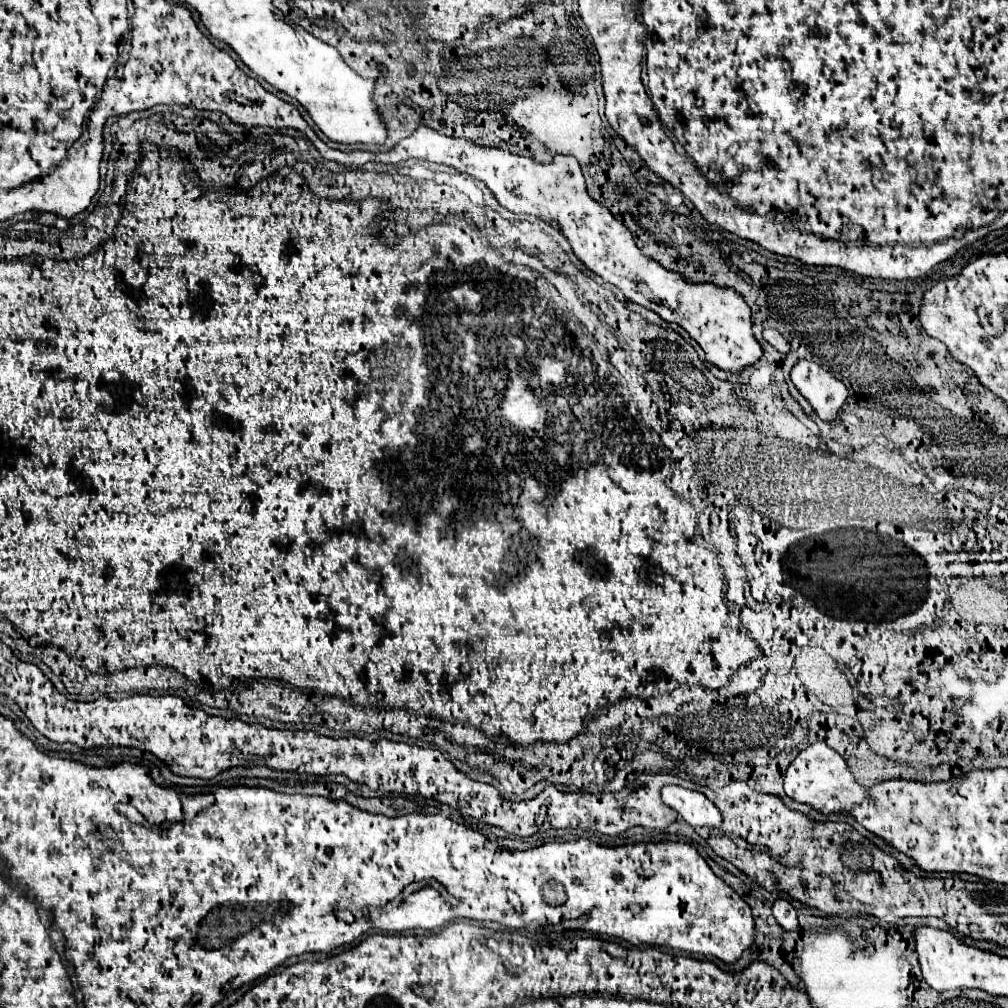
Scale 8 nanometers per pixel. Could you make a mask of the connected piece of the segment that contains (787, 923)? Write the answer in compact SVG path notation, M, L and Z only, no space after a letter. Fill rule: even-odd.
M776 899L772 911L774 911L776 921L778 921L786 931L792 931L792 929L798 927L798 911L794 909L794 905L792 905L788 899Z

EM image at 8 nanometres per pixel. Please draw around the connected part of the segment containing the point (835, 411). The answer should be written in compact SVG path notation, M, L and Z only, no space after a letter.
M798 361L790 379L822 421L838 421L842 403L848 399L848 391L842 381L832 377L814 361Z

